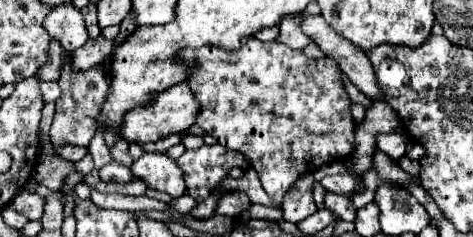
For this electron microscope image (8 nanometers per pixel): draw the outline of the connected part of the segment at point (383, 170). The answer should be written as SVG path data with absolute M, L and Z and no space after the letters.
M376 150L374 158L372 158L372 168L364 174L366 178L366 190L358 196L352 198L356 208L364 208L368 202L374 200L376 190L384 184L384 182L394 182L394 184L408 184L408 182L416 182L420 184L420 178L414 178L410 174L406 174L404 170L400 170L400 166L390 160L384 152Z

